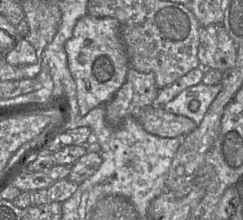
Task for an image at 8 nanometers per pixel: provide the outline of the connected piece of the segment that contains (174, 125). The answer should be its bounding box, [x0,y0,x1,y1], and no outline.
[132,104,197,138]

